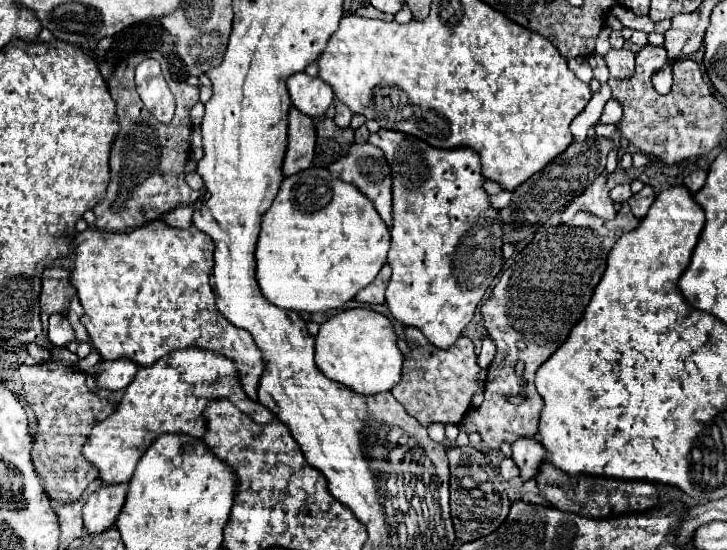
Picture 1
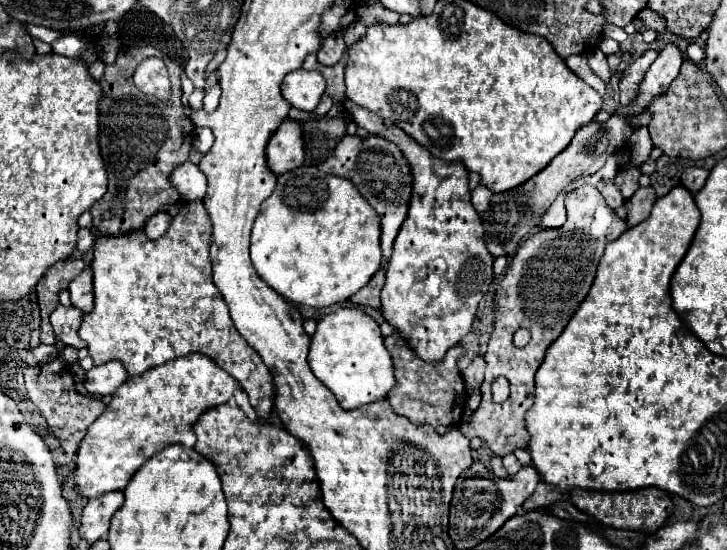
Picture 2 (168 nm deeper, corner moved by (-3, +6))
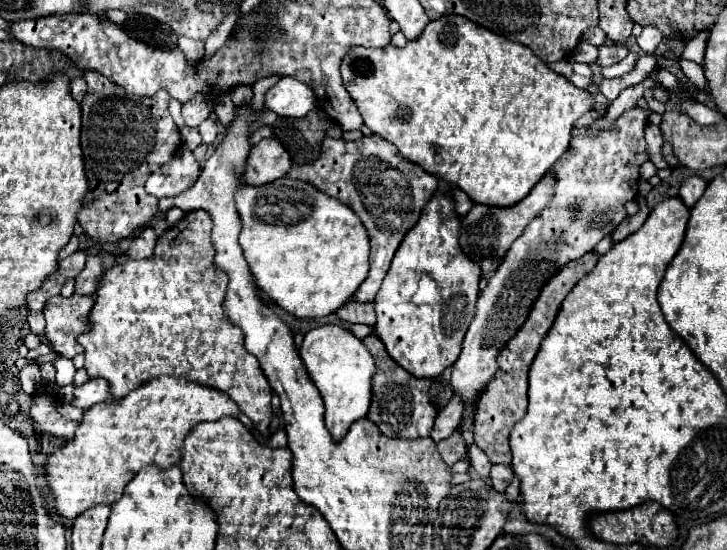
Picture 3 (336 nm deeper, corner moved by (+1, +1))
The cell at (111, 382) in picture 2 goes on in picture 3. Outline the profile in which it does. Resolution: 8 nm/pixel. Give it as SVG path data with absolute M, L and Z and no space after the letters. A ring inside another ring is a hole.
M90 379L84 385L78 385L74 389L72 405L80 407L80 409L90 409L92 405L102 403L106 399L110 399L110 385L108 385L108 381L104 381L104 379Z

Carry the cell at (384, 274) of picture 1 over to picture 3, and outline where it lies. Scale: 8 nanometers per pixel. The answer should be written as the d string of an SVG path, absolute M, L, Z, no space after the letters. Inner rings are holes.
M348 301L346 305L342 305L336 313L340 319L350 321L350 323L366 323L366 325L374 325L376 323L376 311L374 311L374 303L366 301Z

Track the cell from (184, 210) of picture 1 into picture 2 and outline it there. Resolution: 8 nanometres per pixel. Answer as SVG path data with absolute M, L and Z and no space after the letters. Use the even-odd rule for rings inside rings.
M158 212L158 214L152 216L152 218L148 220L148 224L144 226L144 234L146 234L150 240L158 240L160 236L166 234L170 222L172 222L172 218L170 218L166 212Z

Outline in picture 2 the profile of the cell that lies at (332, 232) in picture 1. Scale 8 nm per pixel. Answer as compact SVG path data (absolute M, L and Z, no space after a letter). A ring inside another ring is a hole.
M300 166L280 174L272 196L262 202L250 236L250 256L260 278L266 280L282 298L312 308L326 308L346 302L380 268L380 220L348 180L324 174L316 166Z

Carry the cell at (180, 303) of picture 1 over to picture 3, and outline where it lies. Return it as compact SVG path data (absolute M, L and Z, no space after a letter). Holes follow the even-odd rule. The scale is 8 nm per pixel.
M190 211L190 219L182 217L174 227L158 239L156 255L148 259L128 259L128 263L106 269L98 281L96 303L88 317L88 329L78 335L78 343L84 347L84 369L90 379L102 377L110 383L112 399L126 397L142 383L160 377L174 375L198 381L202 385L228 393L240 407L240 411L258 427L266 427L272 407L272 389L260 369L254 355L244 349L244 335L224 315L222 301L226 295L226 277L214 269L214 249L210 243L212 221L206 211Z

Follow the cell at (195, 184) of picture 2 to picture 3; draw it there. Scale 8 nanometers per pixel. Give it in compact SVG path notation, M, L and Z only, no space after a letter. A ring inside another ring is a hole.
M182 149L164 169L158 169L152 173L152 177L146 181L148 193L154 197L176 197L184 191L188 191L200 175L200 163L194 159L192 151Z

